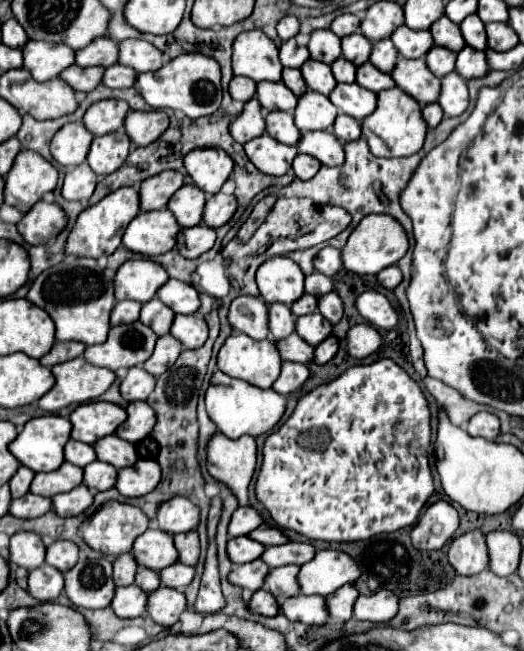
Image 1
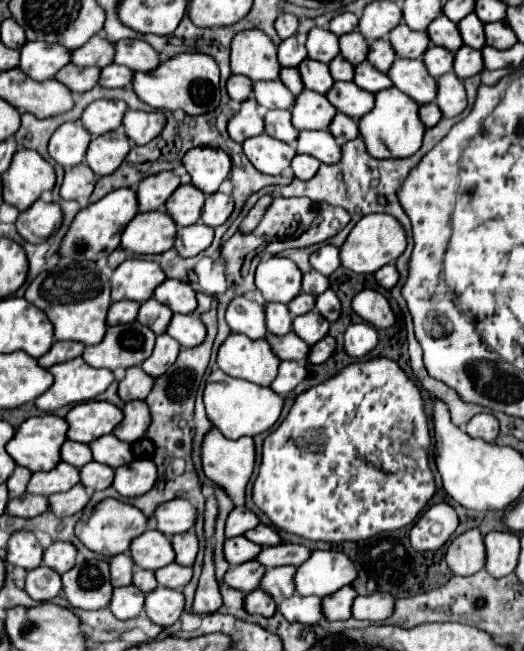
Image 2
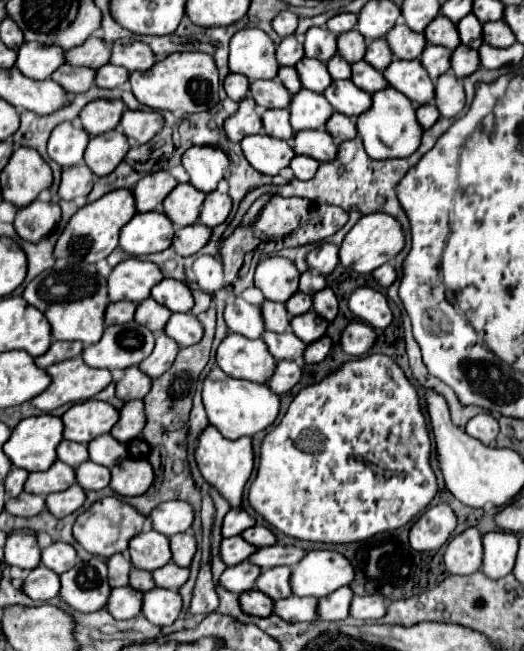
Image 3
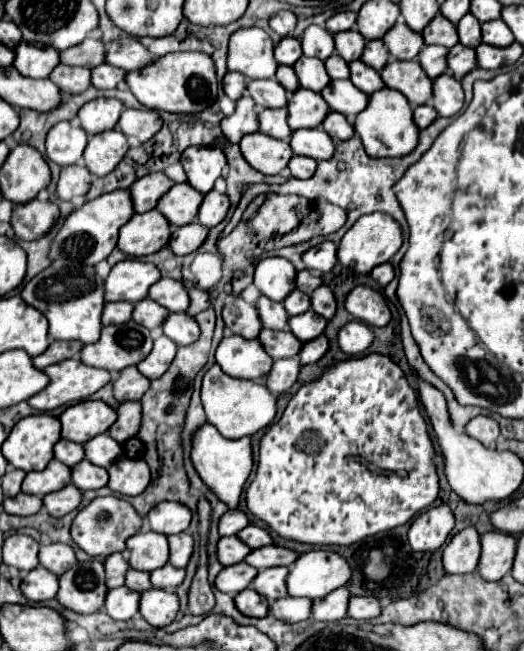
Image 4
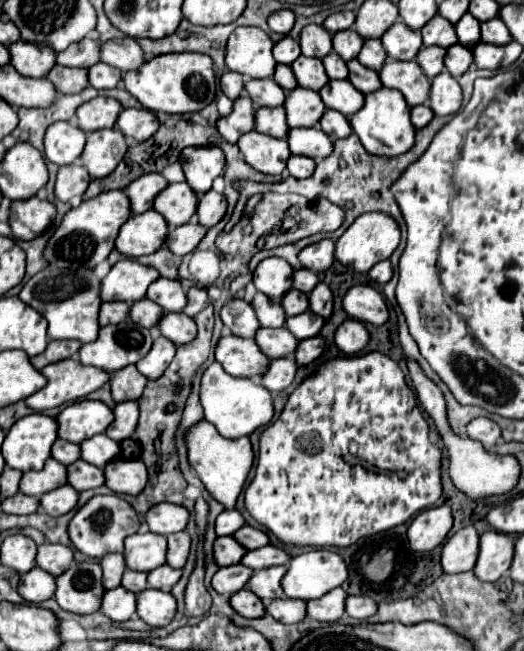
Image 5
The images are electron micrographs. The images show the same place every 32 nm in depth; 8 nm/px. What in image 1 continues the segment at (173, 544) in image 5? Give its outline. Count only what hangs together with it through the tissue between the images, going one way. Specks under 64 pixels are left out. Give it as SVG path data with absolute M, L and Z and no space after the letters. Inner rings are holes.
M196 530L184 532L184 534L176 534L174 536L178 554L180 554L180 562L188 564L188 566L196 566L198 564L198 556L200 556L200 538Z

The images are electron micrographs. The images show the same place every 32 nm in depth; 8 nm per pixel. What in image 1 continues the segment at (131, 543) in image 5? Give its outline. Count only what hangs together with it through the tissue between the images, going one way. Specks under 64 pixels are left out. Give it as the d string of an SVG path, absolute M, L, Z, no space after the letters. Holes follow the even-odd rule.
M146 530L134 542L134 556L140 566L150 570L162 570L178 560L174 536L164 530Z

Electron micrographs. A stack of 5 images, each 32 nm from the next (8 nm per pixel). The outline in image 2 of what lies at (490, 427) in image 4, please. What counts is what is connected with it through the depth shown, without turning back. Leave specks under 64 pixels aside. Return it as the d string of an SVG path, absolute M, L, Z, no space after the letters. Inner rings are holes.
M482 412L482 414L476 414L468 426L466 426L466 432L474 438L482 438L486 442L494 442L496 436L498 436L498 420L496 416L488 414L488 412Z

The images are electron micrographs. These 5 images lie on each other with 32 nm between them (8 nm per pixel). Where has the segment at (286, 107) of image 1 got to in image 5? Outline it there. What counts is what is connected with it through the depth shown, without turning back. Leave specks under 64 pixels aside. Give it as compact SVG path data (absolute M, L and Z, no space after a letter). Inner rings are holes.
M272 78L248 80L246 82L246 92L254 100L254 104L258 104L256 108L262 108L262 106L270 106L270 108L282 106L284 100L286 100L286 92Z

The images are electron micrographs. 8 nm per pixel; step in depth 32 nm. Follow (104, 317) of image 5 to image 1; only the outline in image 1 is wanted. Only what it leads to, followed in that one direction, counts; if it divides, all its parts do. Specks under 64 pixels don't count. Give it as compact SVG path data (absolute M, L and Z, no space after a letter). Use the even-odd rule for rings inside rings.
M134 300L116 302L116 306L114 306L114 310L112 310L112 326L136 322L138 316L140 316L140 308L142 308L142 304L138 304L138 302L134 302Z

